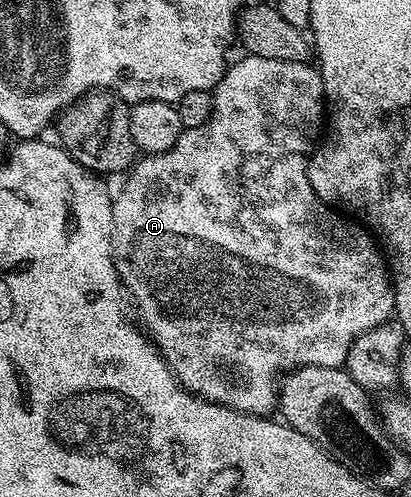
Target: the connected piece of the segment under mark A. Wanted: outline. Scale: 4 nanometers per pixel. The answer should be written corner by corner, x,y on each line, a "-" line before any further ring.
246,54
246,55
243,55
243,57
244,57
244,58
243,58
243,60
238,60
238,61
236,61
236,62
235,62
235,64
234,64
234,61
233,61
233,63
231,63
231,64
230,64
230,65
229,65
229,67
227,67
227,69
226,69
226,73
224,73
224,75
223,75
223,76
222,76
222,77
221,77
221,78
220,78
220,79
218,79
218,85
216,85
216,87
215,87
215,88
214,88
214,89
213,89
213,90
212,90
212,95
213,95
213,97
214,97
214,105
213,105
213,106
212,106
212,114
211,114
211,115
210,115
210,117
209,117
209,118
208,118
208,122
204,122
204,126
196,126
196,127
195,127
195,128
188,128
188,129
185,129
185,130
184,130
184,131
182,131
182,133
181,133
181,134
180,134
180,138
176,138
176,146
172,146
172,147
171,147
171,148
169,148
169,149
168,149
168,150
164,150
164,151
163,151
163,152
156,152
156,153
153,153
153,154
146,154
146,155
143,155
143,156
142,156
142,157
141,157
141,159
139,159
139,160
138,160
138,161
137,161
137,163
135,163
135,164
134,164
134,165
133,165
133,167
131,167
131,168
130,168
130,169
129,169
129,172
128,172
128,175
127,175
127,176
126,176
126,177
125,177
125,179
126,179
126,178
127,178
127,180
126,180
126,181
124,181
124,182
123,182
123,184
122,184
122,193
120,193
120,194
119,194
119,196
118,196
118,193
117,193
117,195
115,195
115,196
114,196
114,197
113,197
113,200
112,200
112,203
113,203
113,205
114,205
114,232
113,232
113,234
111,234
111,235
110,235
110,240
111,240
111,242
112,242
112,255
113,255
113,258
114,258
114,263
115,263
115,264
116,264
116,266
117,266
117,270
118,270
118,278
119,278
119,280
121,280
121,282
122,282
122,286
123,286
123,289
125,289
125,291
126,291
126,292
127,292
127,293
128,293
128,296
129,296
129,299
130,299
130,296
131,296
131,298
132,298
132,299
134,299
134,304
135,304
135,306
136,306
136,307
138,307
138,316
139,316
139,317
138,317
138,316
137,316
137,319
138,319
138,320
139,320
139,321
141,321
141,323
142,323
142,324
143,324
143,325
144,325
144,328
145,328
145,331
146,331
146,332
147,332
147,333
148,333
148,335
149,335
149,337
150,337
150,339
151,339
151,340
153,340
153,341
154,341
154,343
155,343
155,345
156,345
156,347
157,347
157,349
158,349
158,351
159,351
159,352
161,352
161,354
162,354
162,356
163,356
163,357
164,357
164,359
166,359
166,365
167,365
167,366
169,366
169,368
170,368
170,370
171,370
171,372
173,372
173,373
174,373
174,377
176,377
176,378
177,378
177,379
178,379
178,382
179,382
179,384
181,384
181,385
182,385
182,387
184,387
184,388
186,388
186,389
187,389
187,390
188,390
188,391
190,391
190,392
192,392
192,393
194,393
194,395
195,395
195,396
200,396
200,397
202,397
202,399
203,399
203,400
211,400
211,402
212,402
212,403
214,403
214,404
223,404
223,405
224,405
224,406
228,406
228,407
229,407
229,408
234,408
234,409
235,409
235,410
236,410
236,411
238,411
238,412
247,412
247,413
248,413
248,414
252,414
252,415
253,415
253,416
264,416
264,417
269,417
269,416
270,416
270,415
271,415
271,413
273,413
273,412
274,412
274,411
275,411
275,408
276,408
276,385
277,385
277,384
278,384
278,383
279,383
279,380
280,380
280,377
281,377
281,376
282,376
282,375
283,375
283,374
285,374
285,373
287,373
287,372
289,372
289,371
291,371
291,370
293,370
293,369
296,369
296,368
303,368
303,366
304,366
304,365
306,365
306,364
307,364
307,365
308,365
308,366
324,366
324,367
325,367
325,368
342,368
342,367
343,367
343,365
345,365
345,362
346,362
346,355
347,355
347,354
348,354
348,350
349,350
349,349
350,349
350,347
351,347
351,346
352,346
352,342
353,342
353,341
354,341
354,340
355,340
355,338
357,338
357,337
358,337
358,336
359,336
359,335
360,335
360,334
364,334
364,333
365,333
365,332
367,332
367,331
368,331
368,330
372,330
372,329
373,329
373,328
375,328
375,327
376,327
376,326
380,326
380,325
381,325
381,324
384,324
384,323
387,323
387,321
389,321
389,320
390,320
390,319
391,319
391,317
393,317
393,316
394,316
394,315
395,315
395,310
394,310
394,289
393,289
393,287
392,287
392,280
391,280
391,277
390,277
390,276
389,276
389,275
388,275
388,264
387,264
387,261
386,261
386,260
385,260
385,259
384,259
384,256
383,256
383,253
382,253
382,252
381,252
381,251
380,251
380,248
379,248
379,245
378,245
378,244
377,244
377,243
375,243
375,244
376,244
376,245
374,245
374,244
373,244
373,242
372,242
372,241
370,241
370,236
371,236
371,233
370,233
370,232
369,232
369,231
367,231
367,229
366,229
366,228
365,228
365,227
363,227
363,225
362,225
362,224
361,224
361,223
358,223
358,224
359,224
359,225
358,225
358,224
353,224
353,222
352,222
352,221
350,221
350,220
349,220
349,218
350,218
350,219
351,219
351,217
350,217
350,216
349,216
349,215
346,215
346,214
343,214
343,213
342,213
342,212
341,212
341,211
338,211
338,212
339,212
339,213
338,213
338,212
333,212
333,210
332,210
332,209
330,209
330,208
333,208
333,207
331,207
331,205
330,205
330,204
329,204
329,203
327,203
327,201
324,201
324,200
321,200
321,198
320,198
320,197
318,197
318,196
317,196
317,195
316,195
316,193
314,193
314,191
313,191
313,190
312,190
312,182
308,182
308,174
307,174
307,173
306,173
306,166
307,166
307,163
308,163
308,157
309,157
309,156
310,156
310,155
311,155
311,152
312,152
312,147
311,147
311,148
310,148
310,139
312,139
312,138
313,138
313,136
314,136
314,135
316,135
316,134
317,134
317,132
318,132
318,135
319,135
319,132
320,132
320,129
321,129
321,128
322,128
322,127
323,127
323,124
324,124
324,93
323,93
323,90
322,90
322,74
321,74
321,72
319,72
319,71
318,71
318,69
317,69
317,67
315,67
315,65
314,65
314,64
313,64
313,63
310,63
310,62
307,62
307,63
305,63
305,64
301,64
301,63
300,63
300,62
284,62
284,61
283,61
283,60
277,60
277,59
276,59
276,58
260,58
260,57
259,57
259,56
251,56
251,55
249,55
249,54

